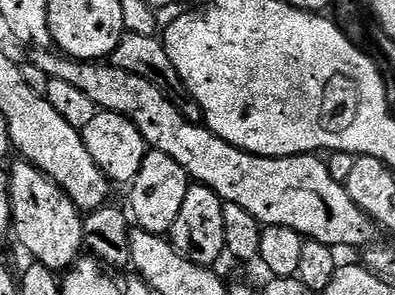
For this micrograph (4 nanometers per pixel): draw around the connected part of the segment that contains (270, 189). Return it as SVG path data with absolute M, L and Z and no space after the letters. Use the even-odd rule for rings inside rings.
M51 48L28 49L28 61L40 73L45 73L45 78L62 83L70 83L78 87L82 95L90 99L90 103L96 105L97 110L105 113L117 113L134 123L142 135L145 146L148 149L162 151L162 155L170 155L182 171L188 173L189 178L197 185L210 187L217 193L220 200L230 204L237 204L243 210L260 222L261 226L277 225L278 227L290 227L298 231L307 240L317 241L323 245L339 247L345 245L348 249L360 249L371 246L372 241L378 234L378 226L367 213L363 213L350 199L347 188L341 182L335 181L330 175L327 164L316 155L301 155L299 157L259 157L253 153L247 153L244 149L234 147L223 141L216 133L211 133L203 124L191 125L184 121L182 114L176 110L176 105L168 101L163 88L155 81L147 81L125 69L117 69L111 63L89 63L87 61L74 61L71 57L61 55Z

